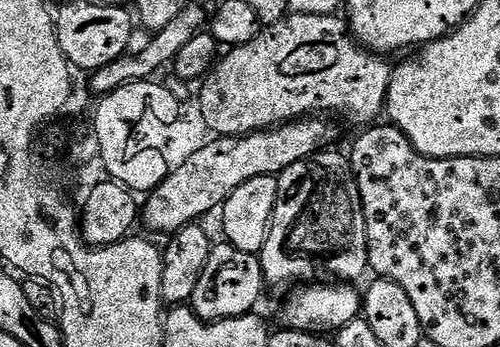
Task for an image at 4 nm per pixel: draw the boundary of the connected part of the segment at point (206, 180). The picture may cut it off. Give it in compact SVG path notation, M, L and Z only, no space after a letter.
M321 115L299 117L276 129L267 129L264 133L248 133L246 137L218 137L191 155L183 167L159 183L157 189L150 192L143 201L139 221L153 233L178 233L184 225L200 222L212 209L220 210L225 200L247 179L259 179L270 175L279 175L287 167L307 160L314 153L328 150L337 137L337 129L328 125Z

